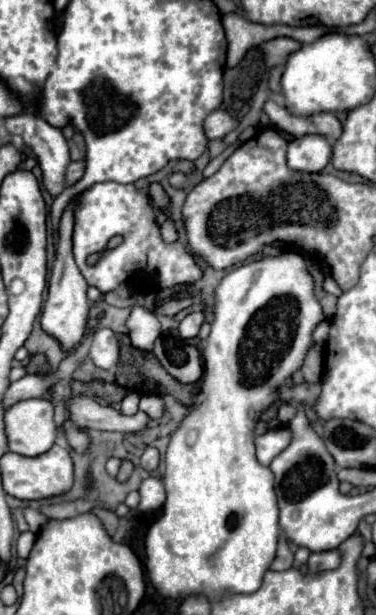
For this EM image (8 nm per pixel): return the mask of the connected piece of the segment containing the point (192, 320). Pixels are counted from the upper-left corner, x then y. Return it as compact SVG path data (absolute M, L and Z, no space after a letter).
M191 312L187 314L181 322L179 322L179 338L187 340L187 338L195 338L199 332L199 326L203 324L203 312Z

